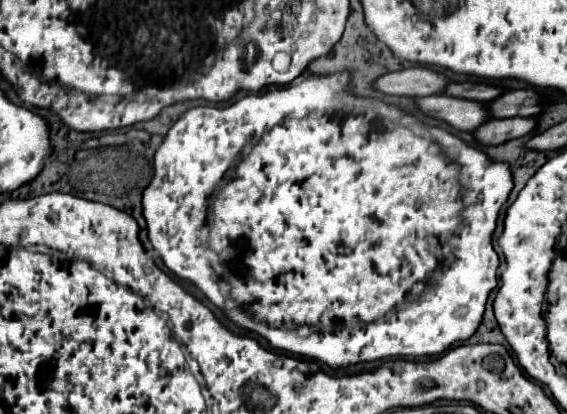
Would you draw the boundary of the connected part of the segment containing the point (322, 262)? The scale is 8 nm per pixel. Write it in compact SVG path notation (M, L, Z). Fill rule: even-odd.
M342 70L336 74L314 74L314 76L308 76L306 82L302 82L298 86L276 88L262 96L258 92L252 92L252 94L244 96L242 100L236 100L224 108L222 106L194 106L194 108L186 110L184 114L180 114L180 118L172 124L172 128L168 130L168 134L164 136L162 144L158 146L158 150L154 154L154 176L152 176L150 184L146 186L146 190L142 192L142 214L148 224L148 238L150 238L152 248L156 250L156 254L160 256L160 260L164 262L164 266L170 272L174 272L178 278L188 280L188 284L198 288L206 298L212 300L214 306L222 308L226 312L226 318L230 322L234 322L238 328L260 334L276 350L318 360L332 370L340 370L340 368L348 368L348 366L356 366L356 364L364 364L364 362L374 362L374 360L384 360L384 358L404 358L404 356L434 358L434 356L450 350L454 344L460 344L460 342L466 342L468 338L472 338L484 320L486 302L488 302L490 292L498 284L496 276L498 276L498 266L500 266L500 258L498 258L496 250L492 248L492 234L496 230L496 220L498 220L500 208L508 200L510 190L514 188L512 170L506 162L490 160L490 156L486 156L474 144L466 144L451 133L441 132L438 135L427 133L425 137L428 138L414 136L414 132L422 134L424 124L408 112L406 112L406 116L410 116L412 124L406 122L406 126L402 126L396 118L386 120L386 110L376 112L374 106L364 106L364 104L360 104L356 108L348 108L346 102L366 100L366 98L360 98L354 92L350 92L350 84L352 84L350 70ZM254 134L259 135L258 144L252 144L250 154L242 156L242 160L236 164L236 168L230 172L230 176L224 178L232 166L232 162L236 160L238 152L242 150L242 146ZM462 185L464 186L464 206L466 206L464 212L462 212L462 190L460 190ZM206 246L210 250L214 250L218 254L220 262L224 262L230 268L228 296L216 282L220 276L222 264L218 262L214 252L210 252ZM300 326L310 326L312 334L300 336L298 334Z

